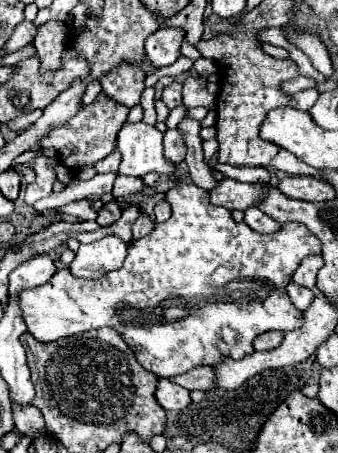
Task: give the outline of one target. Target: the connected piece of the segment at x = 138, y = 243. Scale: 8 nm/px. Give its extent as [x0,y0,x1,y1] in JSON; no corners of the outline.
[18,186,320,378]

